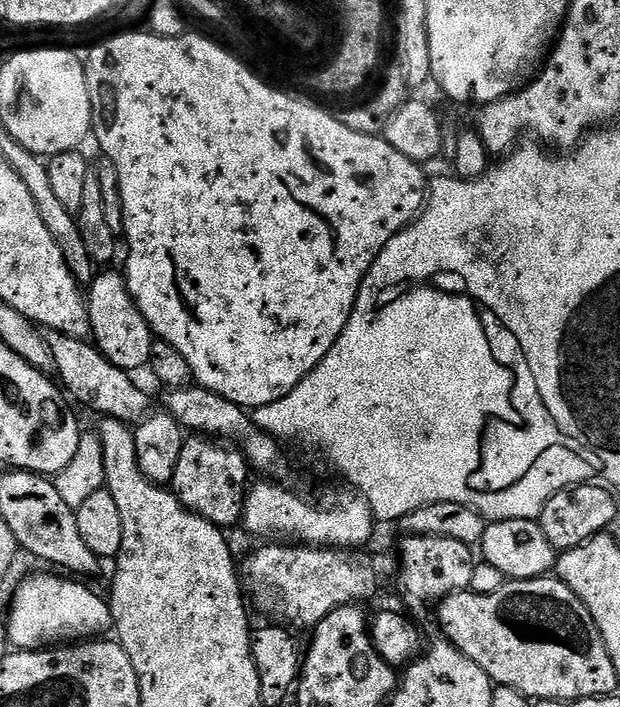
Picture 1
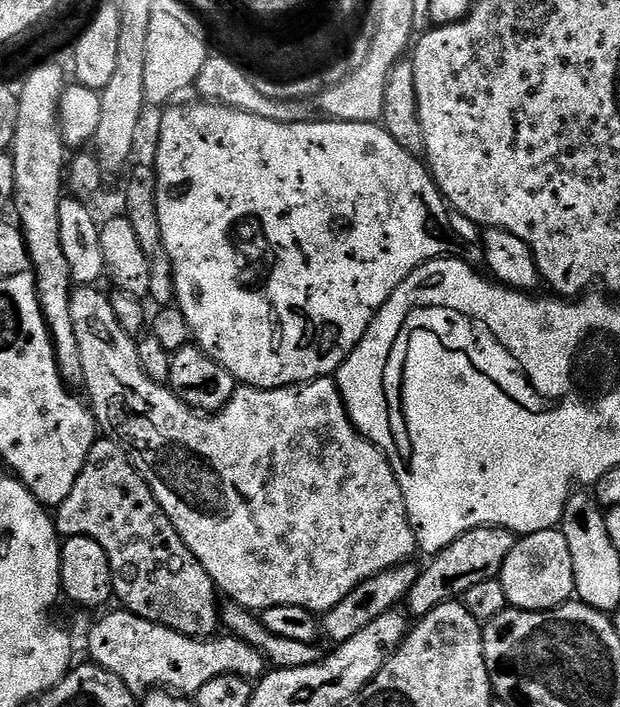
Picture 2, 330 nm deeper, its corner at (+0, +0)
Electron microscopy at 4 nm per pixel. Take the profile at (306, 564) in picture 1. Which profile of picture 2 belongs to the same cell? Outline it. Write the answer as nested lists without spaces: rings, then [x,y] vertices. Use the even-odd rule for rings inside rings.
[[[485,524],[483,528],[470,530],[454,542],[450,542],[450,546],[435,553],[429,559],[432,561],[419,569],[419,576],[413,582],[406,597],[407,615],[412,618],[425,616],[439,604],[463,598],[466,590],[470,590],[470,586],[475,586],[478,582],[497,579],[510,550],[514,550],[517,539],[518,536],[515,532],[505,528],[496,528],[493,524]]]

